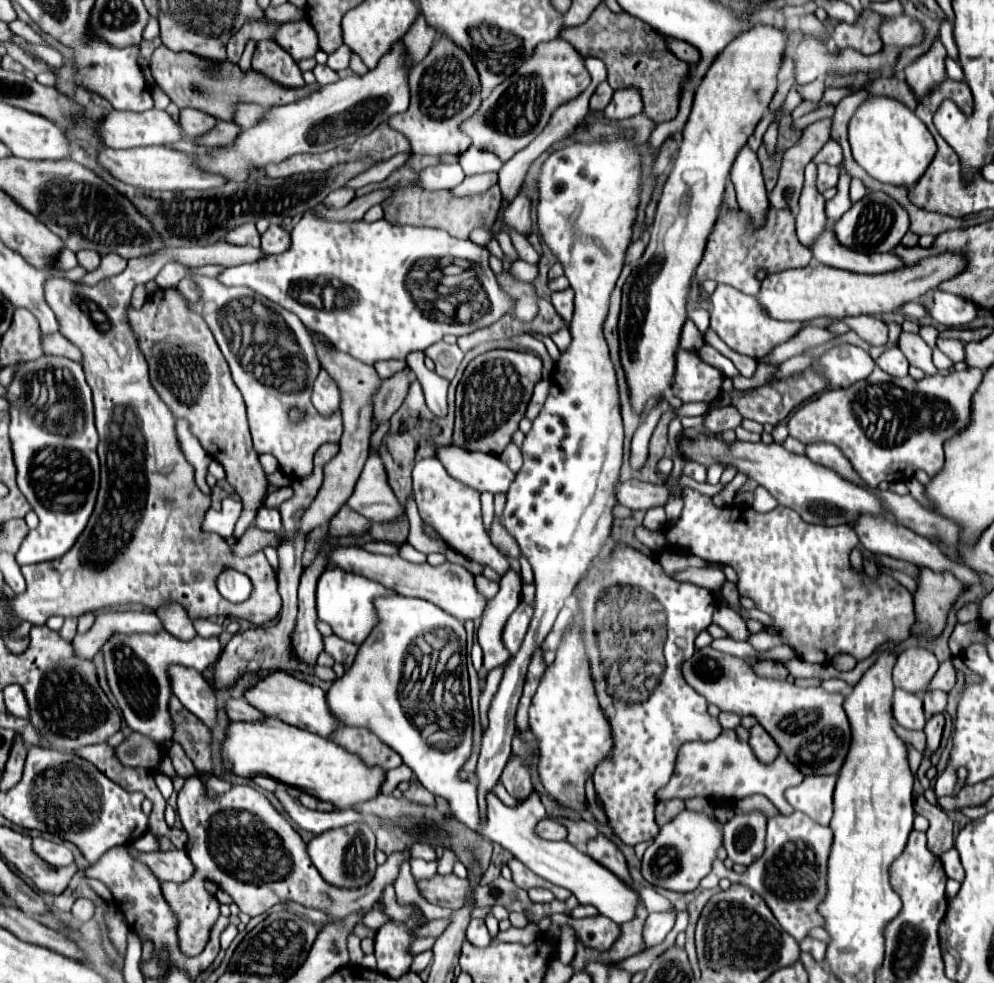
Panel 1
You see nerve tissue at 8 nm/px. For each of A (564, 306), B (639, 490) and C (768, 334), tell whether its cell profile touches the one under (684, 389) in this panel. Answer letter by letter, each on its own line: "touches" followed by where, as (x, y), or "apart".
A: apart
B: apart
C: apart

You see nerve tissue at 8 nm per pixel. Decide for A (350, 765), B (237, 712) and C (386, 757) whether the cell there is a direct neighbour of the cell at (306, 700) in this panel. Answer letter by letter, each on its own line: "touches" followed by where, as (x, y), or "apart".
A: touches (297, 726)
B: touches (254, 706)
C: touches (335, 731)

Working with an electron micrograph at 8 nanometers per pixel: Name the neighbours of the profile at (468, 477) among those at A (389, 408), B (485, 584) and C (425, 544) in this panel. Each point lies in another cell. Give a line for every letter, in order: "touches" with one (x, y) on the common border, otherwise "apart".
A: apart
B: apart
C: apart

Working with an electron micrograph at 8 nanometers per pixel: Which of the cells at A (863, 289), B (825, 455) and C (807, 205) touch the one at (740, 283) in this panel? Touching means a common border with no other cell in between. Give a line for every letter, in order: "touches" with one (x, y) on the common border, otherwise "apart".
A: touches (789, 268)
B: apart
C: touches (797, 236)

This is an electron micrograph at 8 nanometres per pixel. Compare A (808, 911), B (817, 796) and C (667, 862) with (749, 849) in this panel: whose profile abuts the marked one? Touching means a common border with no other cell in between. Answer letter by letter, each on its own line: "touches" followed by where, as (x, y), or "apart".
A: touches (764, 844)
B: apart
C: touches (722, 835)

